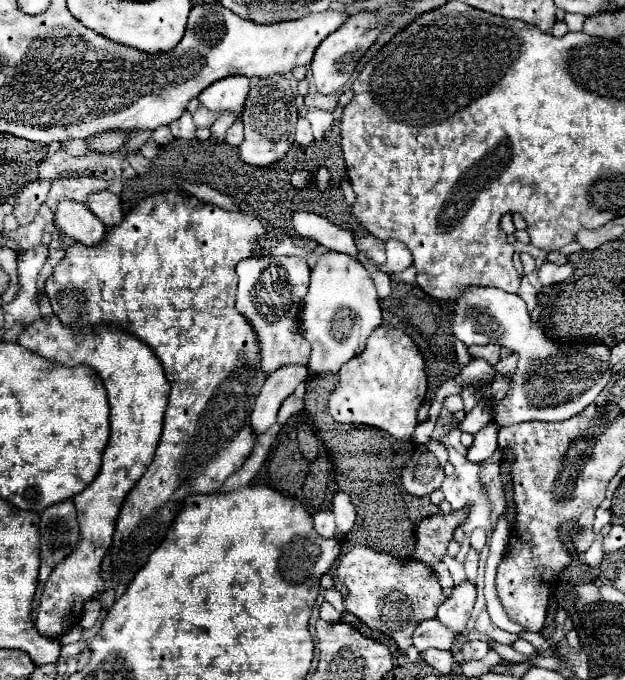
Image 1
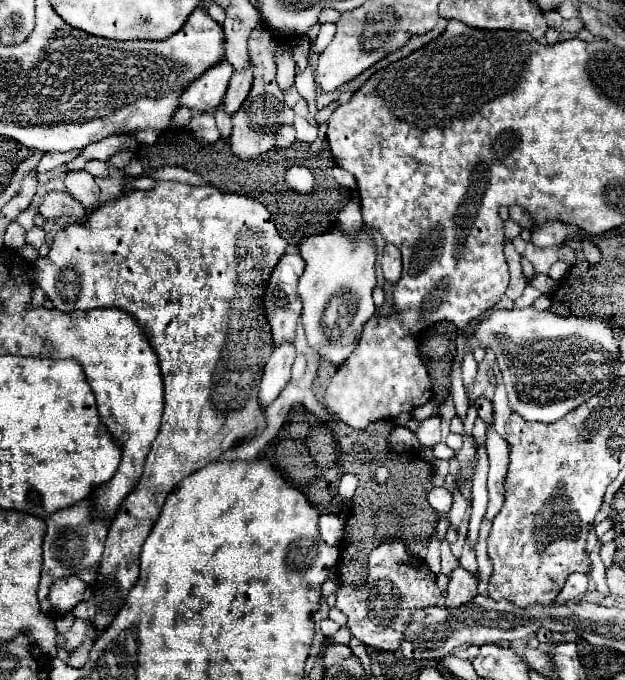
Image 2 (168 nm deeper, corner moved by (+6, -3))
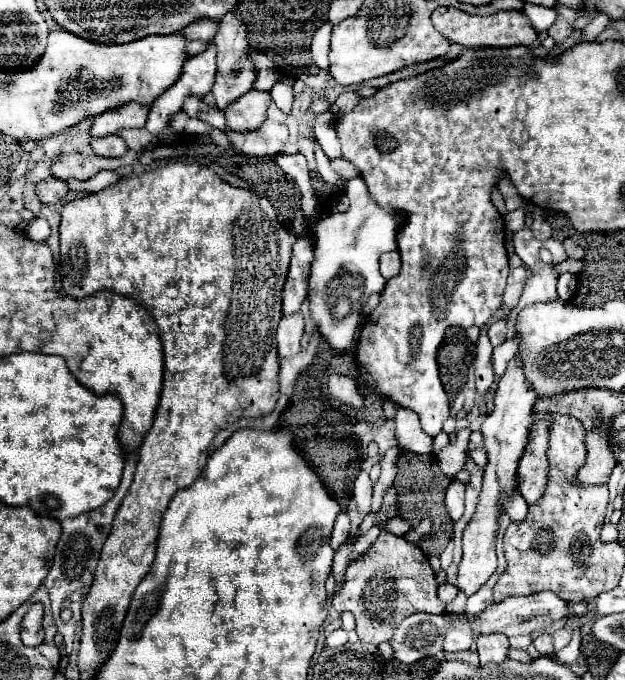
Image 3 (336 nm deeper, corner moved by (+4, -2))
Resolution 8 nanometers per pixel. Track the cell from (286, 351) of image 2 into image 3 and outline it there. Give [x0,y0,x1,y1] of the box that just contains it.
[276,313,304,357]

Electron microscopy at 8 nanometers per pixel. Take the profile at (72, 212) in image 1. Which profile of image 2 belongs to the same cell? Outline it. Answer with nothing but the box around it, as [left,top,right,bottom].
[40,192,88,222]

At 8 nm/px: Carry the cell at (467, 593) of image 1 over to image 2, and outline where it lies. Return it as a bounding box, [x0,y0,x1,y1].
[446,568,478,608]

